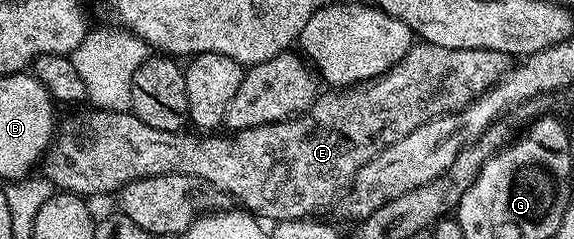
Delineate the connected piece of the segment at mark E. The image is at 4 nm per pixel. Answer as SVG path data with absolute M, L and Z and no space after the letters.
M421 41L414 43L386 73L374 77L360 85L325 91L317 102L300 117L290 117L288 121L276 121L250 129L225 131L220 135L198 135L196 132L159 131L143 123L132 111L120 113L115 110L87 108L86 113L77 113L69 122L56 130L53 144L43 158L44 176L58 190L75 193L86 199L94 199L100 193L116 194L127 183L147 179L155 175L182 173L195 175L213 187L229 194L248 212L269 223L278 221L304 221L321 215L324 209L338 204L349 192L358 171L379 151L391 143L411 135L415 127L427 123L445 113L458 113L476 99L482 97L490 87L499 83L511 68L508 53L483 51L482 49L452 49L435 47Z

